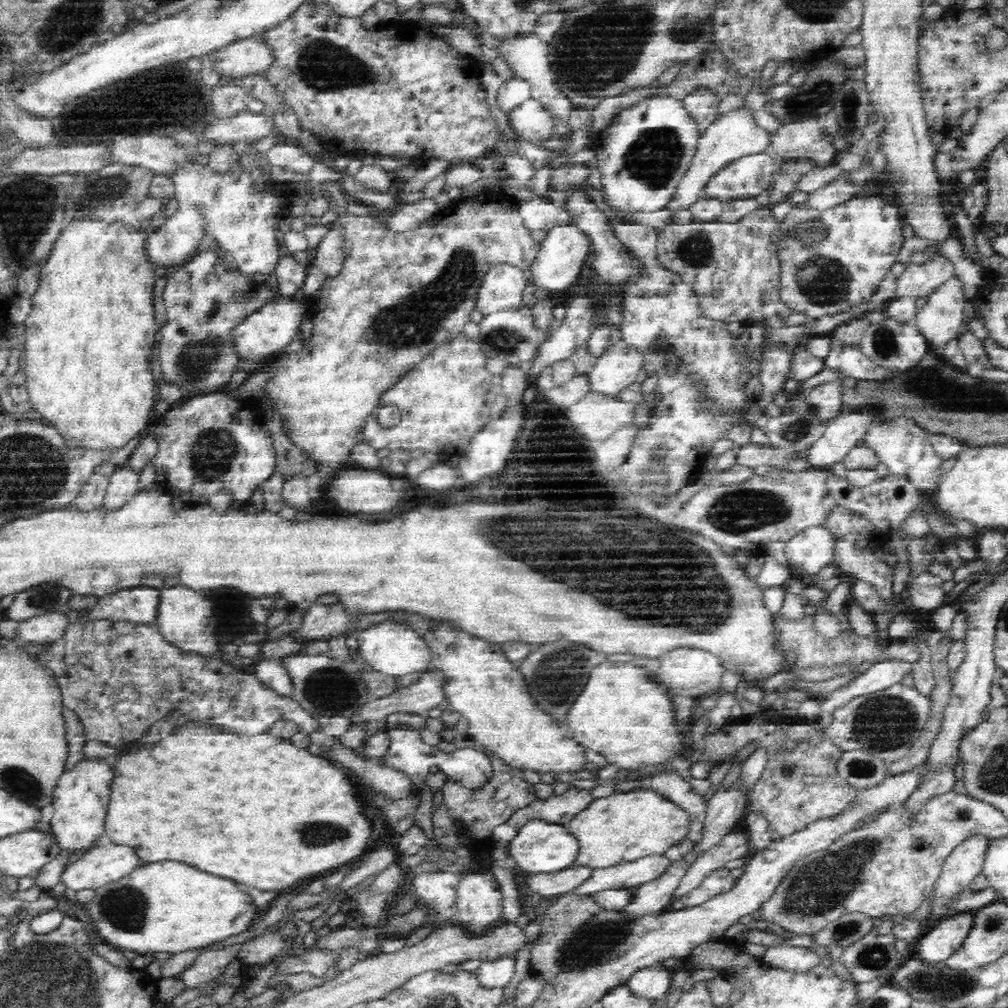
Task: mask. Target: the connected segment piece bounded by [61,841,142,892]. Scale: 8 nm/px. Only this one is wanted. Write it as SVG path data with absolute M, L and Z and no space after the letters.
M108 841L92 851L85 852L76 862L65 867L61 883L78 891L84 888L98 889L128 876L140 866L141 858L134 849Z

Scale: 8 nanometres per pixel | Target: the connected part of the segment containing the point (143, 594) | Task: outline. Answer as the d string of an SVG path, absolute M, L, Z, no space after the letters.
M128 587L98 597L94 616L113 622L151 624L157 612L159 590L154 587Z

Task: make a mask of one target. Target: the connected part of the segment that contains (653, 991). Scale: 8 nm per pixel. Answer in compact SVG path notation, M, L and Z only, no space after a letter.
M654 964L633 972L624 985L636 999L654 1002L668 993L672 975L670 969Z

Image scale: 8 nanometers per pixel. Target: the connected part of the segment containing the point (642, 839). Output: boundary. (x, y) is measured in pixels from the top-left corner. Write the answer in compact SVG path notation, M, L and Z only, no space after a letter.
M636 789L594 800L563 826L578 843L578 850L570 864L602 868L626 863L646 854L665 852L668 844L686 834L686 815L662 796Z

